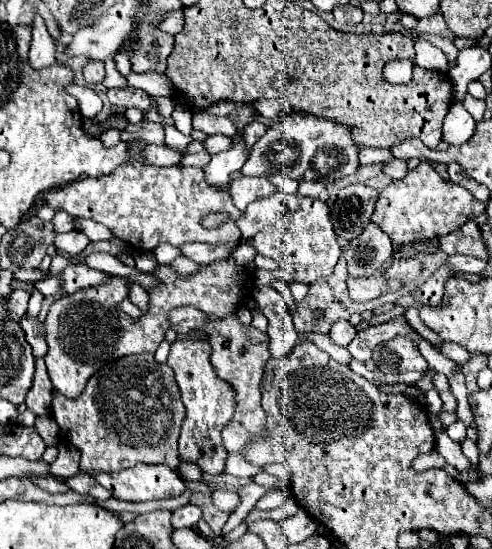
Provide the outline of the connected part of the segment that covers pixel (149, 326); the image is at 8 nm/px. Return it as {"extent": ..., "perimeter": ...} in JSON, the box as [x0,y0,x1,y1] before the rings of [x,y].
{"extent":[44,256,252,398],"perimeter":[[[234,256],[206,264],[190,276],[180,276],[172,270],[172,266],[158,266],[158,270],[154,268],[150,274],[156,276],[162,284],[158,288],[146,290],[149,309],[138,320],[132,320],[124,310],[120,310],[120,302],[128,296],[132,284],[132,280],[122,276],[110,276],[110,280],[104,280],[94,288],[64,294],[50,306],[44,322],[48,342],[48,354],[44,360],[48,366],[48,376],[60,394],[66,398],[78,398],[88,378],[110,360],[138,352],[154,354],[164,340],[164,332],[170,328],[168,318],[172,308],[194,306],[208,318],[218,320],[222,316],[234,314],[242,302],[252,296],[252,288],[248,286],[250,272],[238,264]]]}

